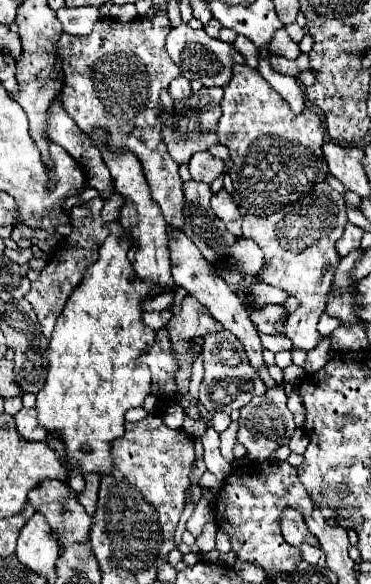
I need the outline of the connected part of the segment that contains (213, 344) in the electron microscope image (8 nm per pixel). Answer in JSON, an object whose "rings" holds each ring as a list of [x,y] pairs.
{"rings":[[[223,330],[217,334],[207,334],[203,340],[205,378],[199,388],[199,400],[209,412],[229,414],[231,410],[241,410],[245,404],[249,404],[253,396],[265,394],[267,386],[253,370],[253,366],[249,366],[249,358],[245,358],[245,348],[231,332]]]}

